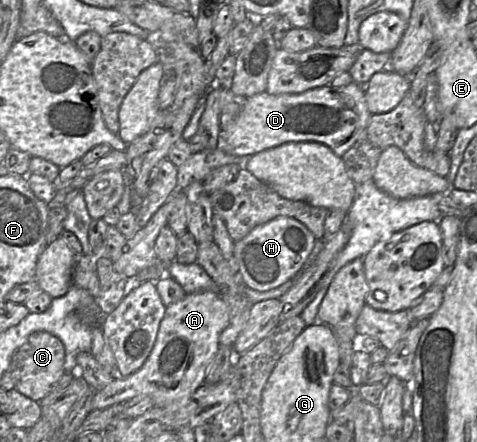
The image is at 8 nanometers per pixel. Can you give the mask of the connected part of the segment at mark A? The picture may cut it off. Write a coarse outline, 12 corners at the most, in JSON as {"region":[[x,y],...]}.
{"region":[[213,290],[166,307],[143,366],[92,411],[148,396],[168,407],[205,383],[229,324]]}

